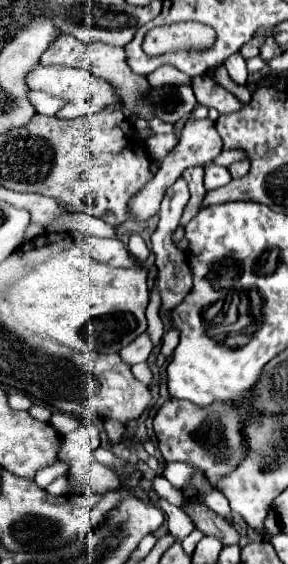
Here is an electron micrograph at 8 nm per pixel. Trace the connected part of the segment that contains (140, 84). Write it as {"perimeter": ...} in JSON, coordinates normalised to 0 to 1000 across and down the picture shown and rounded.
{"perimeter":[[[212,60],[191,67],[191,74],[177,78],[177,85],[149,96],[139,103],[139,112],[146,115],[260,115],[257,119],[295,117],[309,121],[330,135],[351,135],[365,142],[378,142],[392,152],[413,156],[413,163],[427,167],[420,181],[441,184],[448,177],[441,174],[476,174],[490,170],[490,163],[510,163],[524,152],[510,145],[503,135],[483,135],[469,131],[448,113],[441,113],[441,99],[434,99],[434,85],[427,82],[316,82],[316,78],[288,78],[281,71],[267,71],[260,64],[240,64],[240,60]]]}

